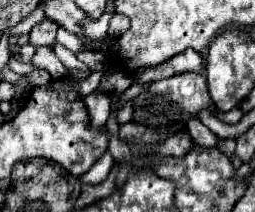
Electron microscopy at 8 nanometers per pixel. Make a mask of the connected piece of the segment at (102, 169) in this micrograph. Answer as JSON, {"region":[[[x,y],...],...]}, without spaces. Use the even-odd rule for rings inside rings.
{"region":[[[106,150],[104,156],[94,164],[94,168],[82,176],[82,182],[86,182],[86,184],[98,184],[98,182],[106,180],[106,176],[108,176],[108,172],[110,172],[112,166],[114,166],[114,158]]]}

